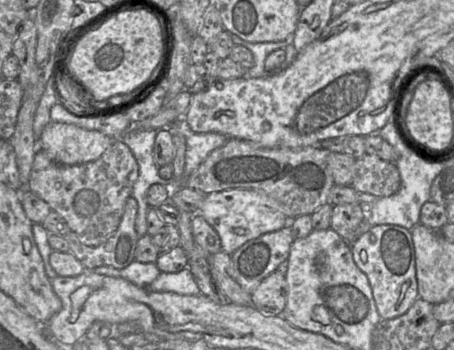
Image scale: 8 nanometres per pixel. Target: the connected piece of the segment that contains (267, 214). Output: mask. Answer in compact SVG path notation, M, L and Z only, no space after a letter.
M229 189L206 195L197 214L201 214L217 232L221 241L221 250L229 255L232 255L245 243L266 233L278 231L291 221L283 212L283 207L278 201L264 192L244 189Z

